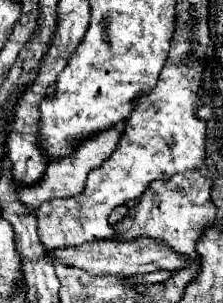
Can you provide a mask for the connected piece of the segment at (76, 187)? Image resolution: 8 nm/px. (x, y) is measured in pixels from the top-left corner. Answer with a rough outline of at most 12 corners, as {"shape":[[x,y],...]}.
{"shape":[[118,126],[48,164],[34,188],[16,188],[38,208],[82,192],[88,172],[118,146]]}

